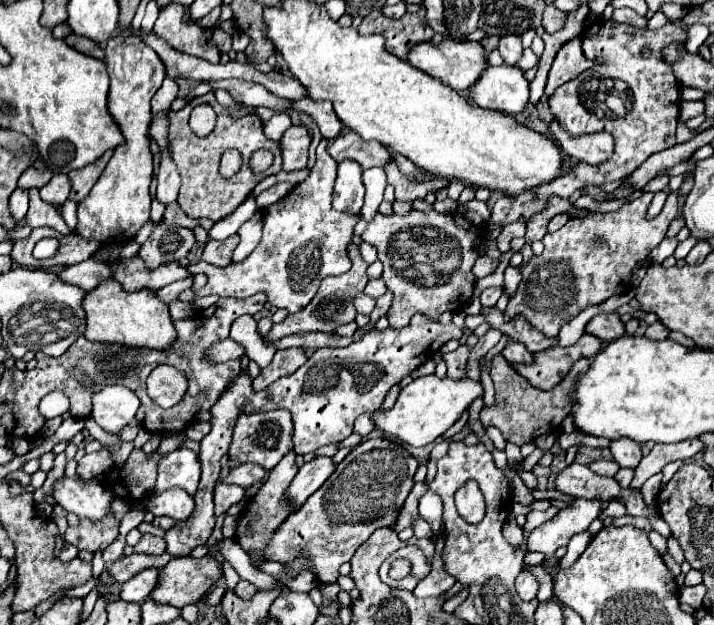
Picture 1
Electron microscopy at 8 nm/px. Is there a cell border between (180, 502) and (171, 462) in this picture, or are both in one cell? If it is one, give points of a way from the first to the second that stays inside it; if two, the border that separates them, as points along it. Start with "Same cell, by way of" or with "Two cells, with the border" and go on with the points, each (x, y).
Two cells, with the border (146, 499), (156, 498), (160, 493), (168, 492), (170, 489), (175, 488), (183, 489), (189, 496), (194, 498)

